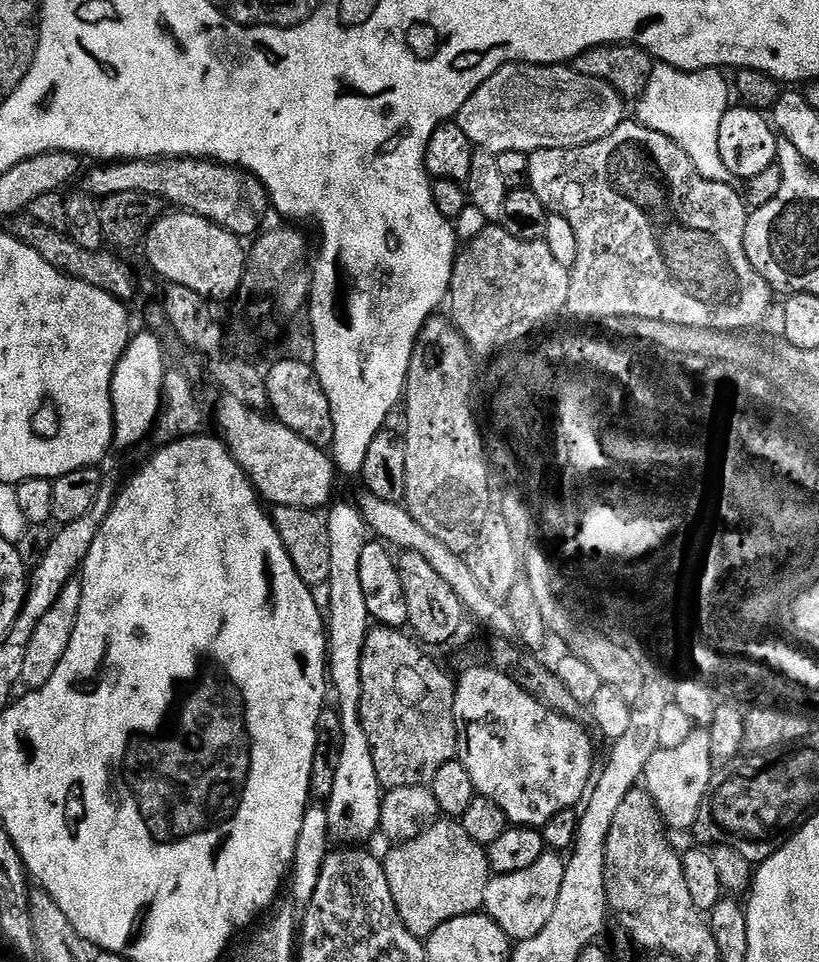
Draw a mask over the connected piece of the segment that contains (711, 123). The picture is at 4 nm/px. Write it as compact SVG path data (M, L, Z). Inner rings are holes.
M657 63L650 74L650 82L643 96L639 97L635 119L655 132L666 134L683 148L684 153L692 160L692 165L709 181L724 177L726 166L722 162L722 154L718 150L715 137L717 127L725 114L723 107L715 103L703 108L700 104L688 104L688 100L696 100L704 88L705 77L698 72L682 72L671 68L668 64ZM673 96L673 100L671 100Z

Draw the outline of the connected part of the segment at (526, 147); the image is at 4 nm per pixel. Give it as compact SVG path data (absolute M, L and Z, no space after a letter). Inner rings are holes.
M507 64L498 69L489 80L482 82L482 86L478 86L478 90L474 90L474 94L468 99L466 106L462 106L460 113L454 117L454 123L462 130L462 134L466 134L466 138L470 138L470 142L477 149L493 154L510 150L534 154L538 150L547 148L581 148L606 138L606 134L618 130L618 126L625 123L624 104L626 104L625 97L621 96L618 90L614 90L612 86L598 78L586 78L586 74L578 74L570 66L563 64Z

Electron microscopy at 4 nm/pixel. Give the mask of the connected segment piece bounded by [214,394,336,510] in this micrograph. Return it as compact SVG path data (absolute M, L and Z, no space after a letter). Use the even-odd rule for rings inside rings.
M226 394L222 398L214 410L214 422L222 432L228 452L255 486L257 495L272 506L302 506L313 510L325 507L330 502L336 475L332 458L273 417L264 418L263 413L248 408L233 396Z

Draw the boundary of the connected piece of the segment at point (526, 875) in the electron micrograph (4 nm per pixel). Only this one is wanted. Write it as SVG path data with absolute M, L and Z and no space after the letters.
M546 850L534 866L514 870L510 874L493 875L486 886L483 911L508 936L509 941L519 942L534 938L550 922L554 906L558 906L558 890L562 890L565 861L555 851Z

